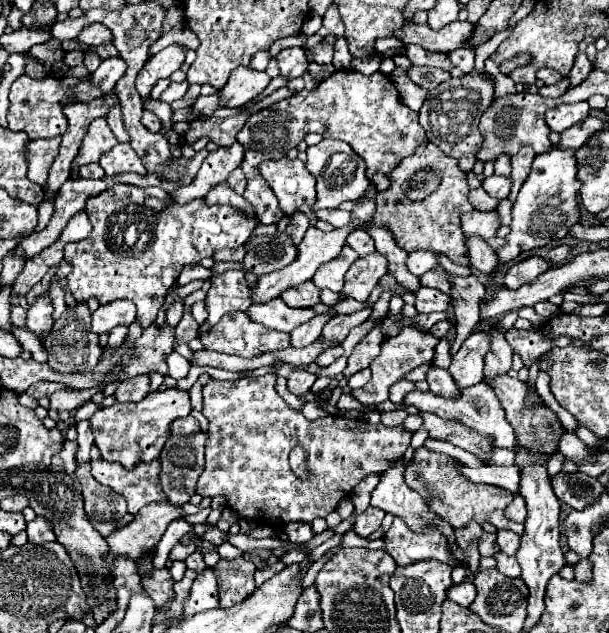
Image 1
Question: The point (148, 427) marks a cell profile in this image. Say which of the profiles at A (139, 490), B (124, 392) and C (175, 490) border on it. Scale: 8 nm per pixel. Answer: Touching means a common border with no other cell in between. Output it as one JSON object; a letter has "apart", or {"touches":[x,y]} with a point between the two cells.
{"A":{"touches":[132,465]},"B":{"touches":[133,401]},"C":{"touches":[163,445]}}

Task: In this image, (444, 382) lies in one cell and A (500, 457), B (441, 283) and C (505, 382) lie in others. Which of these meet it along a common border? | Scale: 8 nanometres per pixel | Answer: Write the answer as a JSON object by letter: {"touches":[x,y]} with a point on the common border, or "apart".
{"A":"apart","B":"apart","C":"apart"}

